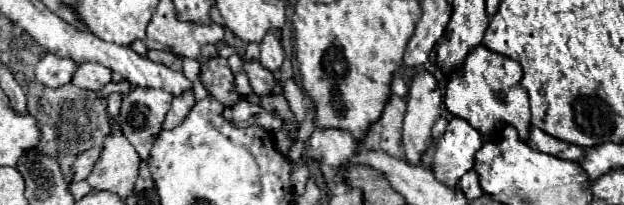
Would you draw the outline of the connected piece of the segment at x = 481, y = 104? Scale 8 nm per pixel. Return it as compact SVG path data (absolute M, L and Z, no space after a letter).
M483 44L473 48L459 70L453 70L445 80L445 108L463 120L467 120L475 130L479 130L483 136L491 136L503 122L515 126L519 130L519 136L527 142L529 140L529 126L531 126L531 114L529 114L529 102L527 92L523 86L519 86L523 78L523 70L519 62L501 56Z

